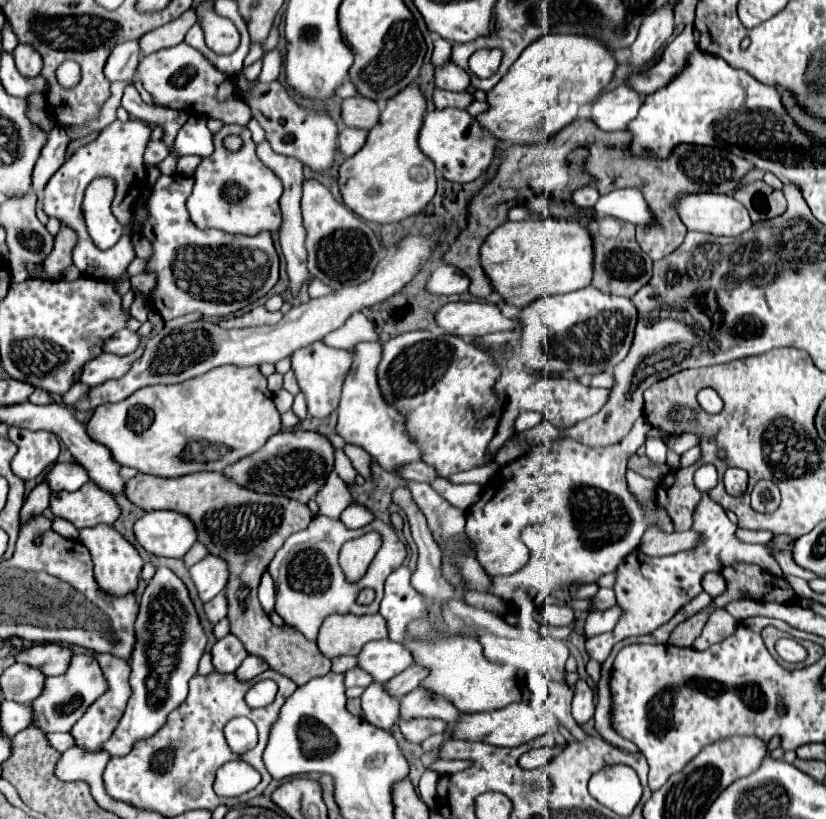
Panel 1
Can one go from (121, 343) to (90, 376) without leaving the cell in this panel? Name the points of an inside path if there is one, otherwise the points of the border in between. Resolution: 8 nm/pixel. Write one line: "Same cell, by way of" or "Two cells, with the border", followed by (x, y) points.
Two cells, with the border (104, 352), (111, 352), (115, 355), (126, 355), (131, 354), (132, 352), (135, 352), (136, 350), (139, 350), (142, 347)

